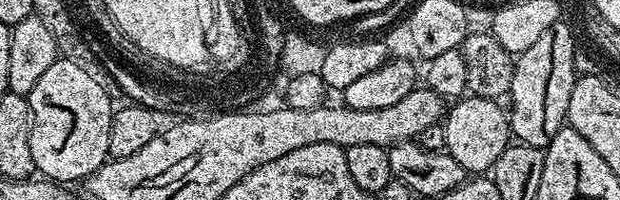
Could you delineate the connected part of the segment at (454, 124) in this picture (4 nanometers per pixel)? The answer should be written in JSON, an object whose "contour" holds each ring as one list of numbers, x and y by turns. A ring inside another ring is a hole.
{"contour":[[472,94,458,98,448,108,443,124,446,133,444,150,455,157,455,161,459,161,459,165,463,165,467,173,488,172,495,161,499,161,499,153,503,153,503,149,511,143,506,108,495,99,484,99]]}

